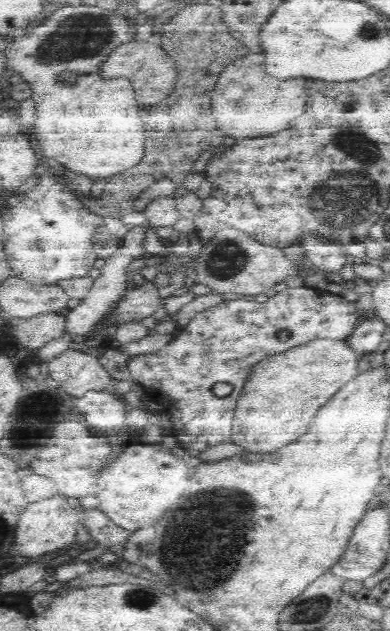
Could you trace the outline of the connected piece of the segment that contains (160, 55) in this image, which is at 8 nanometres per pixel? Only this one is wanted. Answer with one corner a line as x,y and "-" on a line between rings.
153,40
133,41
116,48
100,73
106,78
126,77
132,80
134,90
136,90
136,102
138,102
138,105
144,106
155,105
171,96
178,80
176,63
166,50

